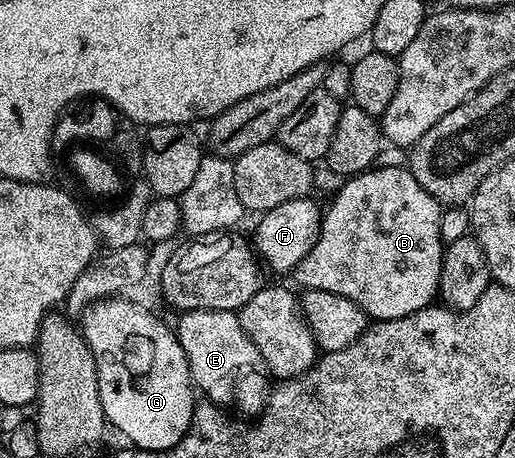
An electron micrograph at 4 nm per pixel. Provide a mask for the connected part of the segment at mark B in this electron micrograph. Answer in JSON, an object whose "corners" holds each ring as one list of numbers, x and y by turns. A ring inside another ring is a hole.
{"corners":[[404,166,379,167,362,171,344,180,337,196,324,208,321,231,313,247,295,268,295,276,302,288,326,291,355,301,374,320,407,317,419,309,430,306,438,298,439,273,443,244,439,221,443,210,413,174]]}

